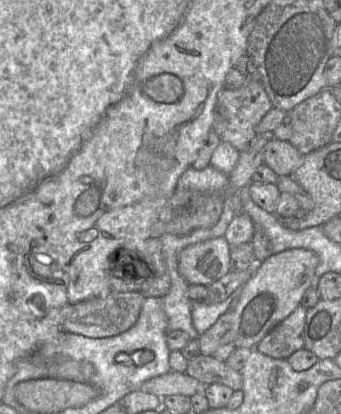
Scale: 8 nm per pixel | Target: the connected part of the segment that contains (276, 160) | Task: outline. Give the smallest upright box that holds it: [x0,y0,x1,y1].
[263,137,303,176]

